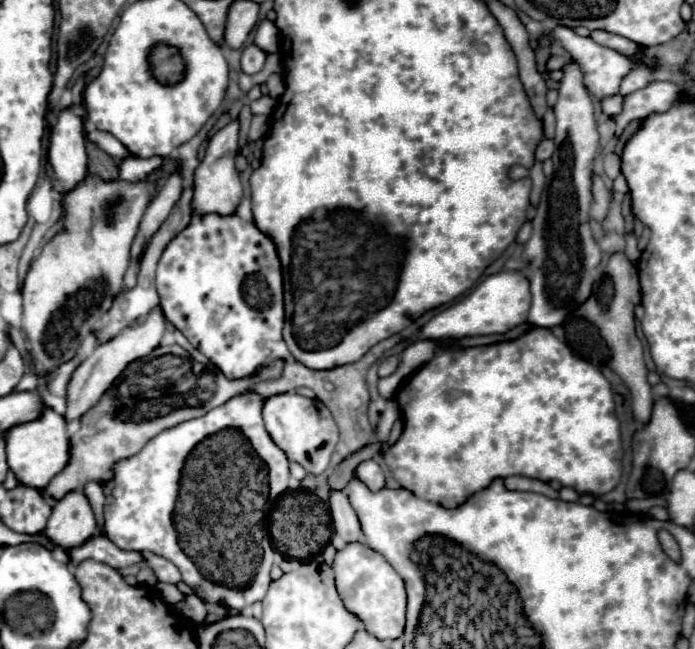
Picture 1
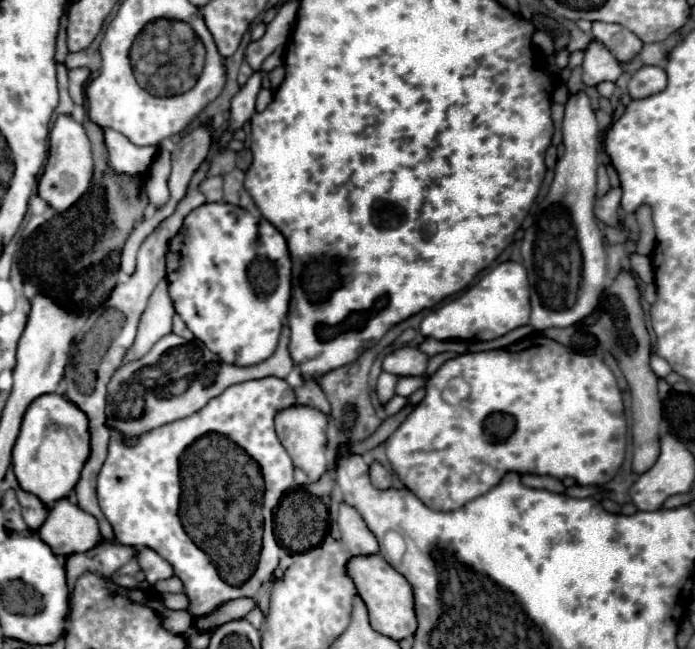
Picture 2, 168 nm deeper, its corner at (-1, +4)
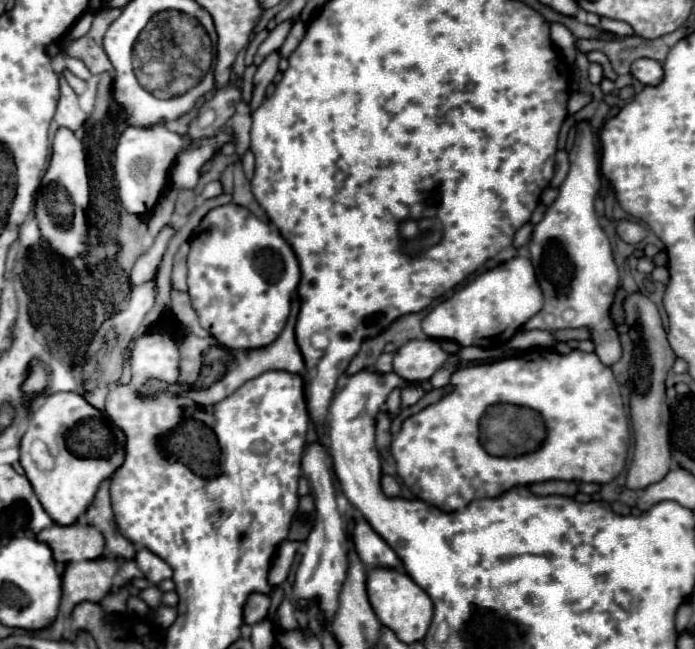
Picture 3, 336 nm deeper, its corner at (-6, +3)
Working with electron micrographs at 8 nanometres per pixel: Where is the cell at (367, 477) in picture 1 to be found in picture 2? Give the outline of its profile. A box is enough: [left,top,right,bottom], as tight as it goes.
[369,461,391,489]

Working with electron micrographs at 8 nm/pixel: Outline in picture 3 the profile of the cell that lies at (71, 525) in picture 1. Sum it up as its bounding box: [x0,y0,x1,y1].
[36,526,104,562]

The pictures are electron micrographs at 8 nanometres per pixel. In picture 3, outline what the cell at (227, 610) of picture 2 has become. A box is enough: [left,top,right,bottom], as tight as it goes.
[246,594,270,626]

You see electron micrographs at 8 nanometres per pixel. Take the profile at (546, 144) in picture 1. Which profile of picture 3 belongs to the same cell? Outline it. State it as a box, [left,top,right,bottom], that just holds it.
[550,150,568,188]

